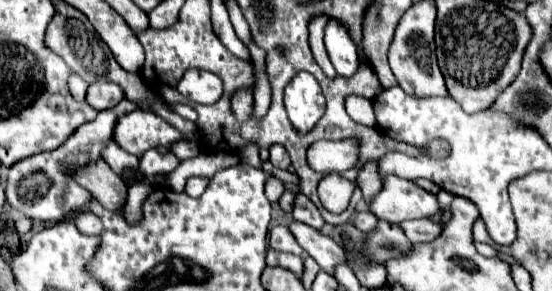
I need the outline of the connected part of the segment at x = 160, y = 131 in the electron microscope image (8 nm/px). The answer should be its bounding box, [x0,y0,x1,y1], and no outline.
[115,112,183,156]

